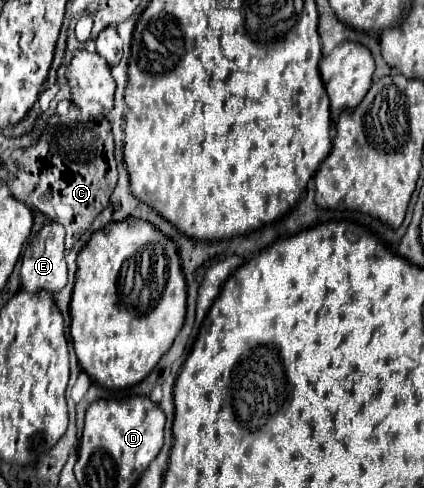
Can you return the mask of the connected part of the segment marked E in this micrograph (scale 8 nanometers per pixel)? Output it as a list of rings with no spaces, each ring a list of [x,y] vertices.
[[[52,222],[42,226],[42,230],[24,250],[20,266],[22,288],[26,292],[58,292],[64,288],[66,276],[64,228]]]

